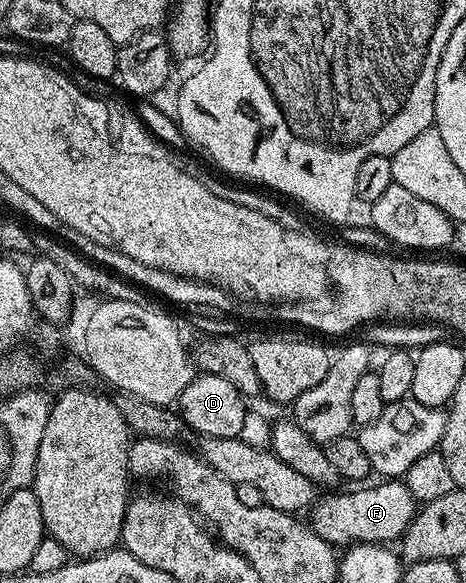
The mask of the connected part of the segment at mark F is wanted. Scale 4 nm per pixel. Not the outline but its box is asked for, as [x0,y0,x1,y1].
[308,479,419,547]

